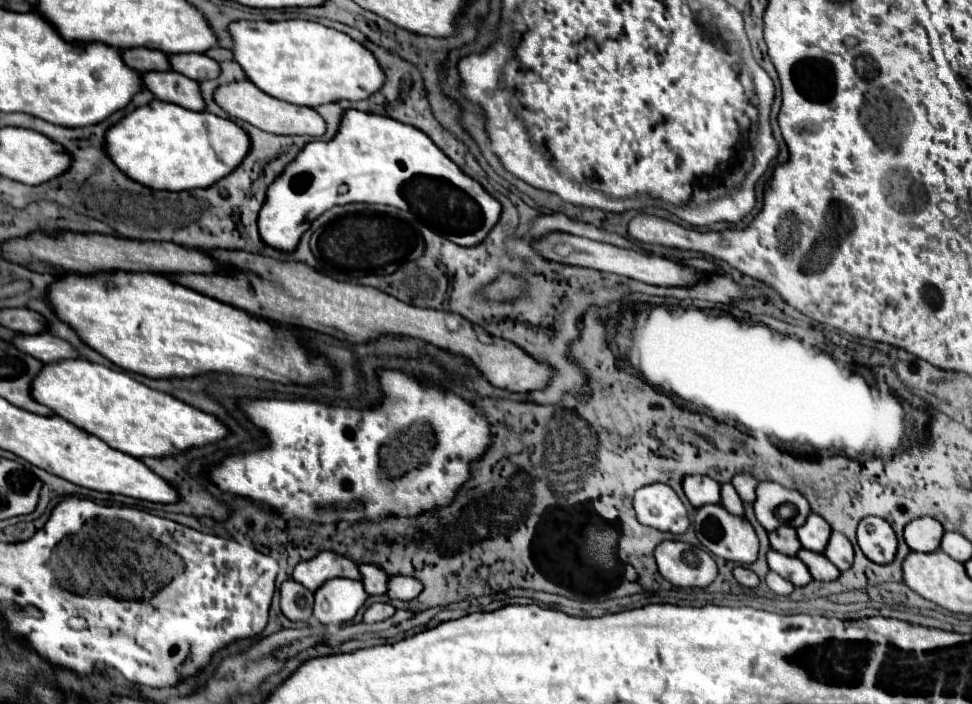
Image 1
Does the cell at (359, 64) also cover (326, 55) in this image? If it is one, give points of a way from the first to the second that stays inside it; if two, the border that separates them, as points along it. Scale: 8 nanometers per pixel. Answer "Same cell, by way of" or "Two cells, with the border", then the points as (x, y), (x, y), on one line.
Same cell, by way of (358, 57)

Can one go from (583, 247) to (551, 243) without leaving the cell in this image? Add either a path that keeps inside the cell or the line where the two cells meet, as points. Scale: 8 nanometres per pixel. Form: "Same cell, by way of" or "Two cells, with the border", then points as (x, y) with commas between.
Same cell, by way of (566, 240)

